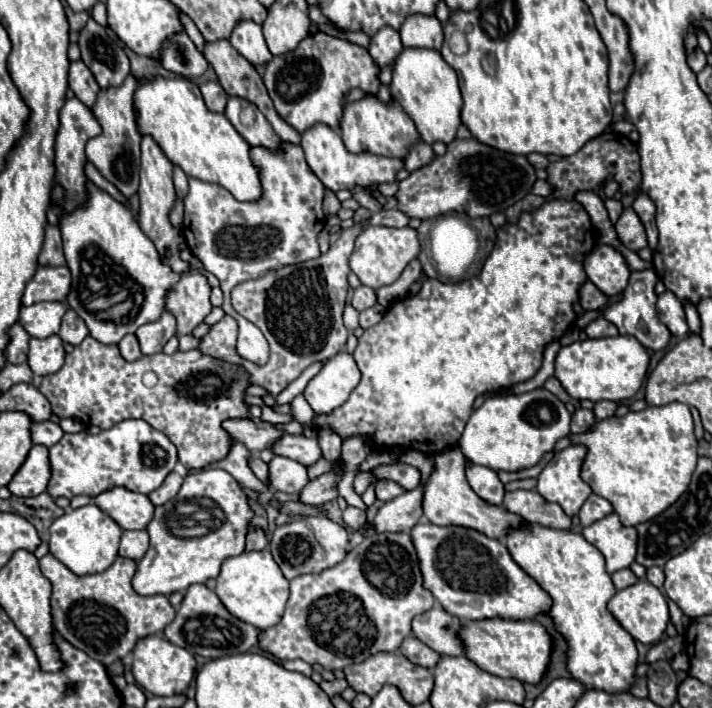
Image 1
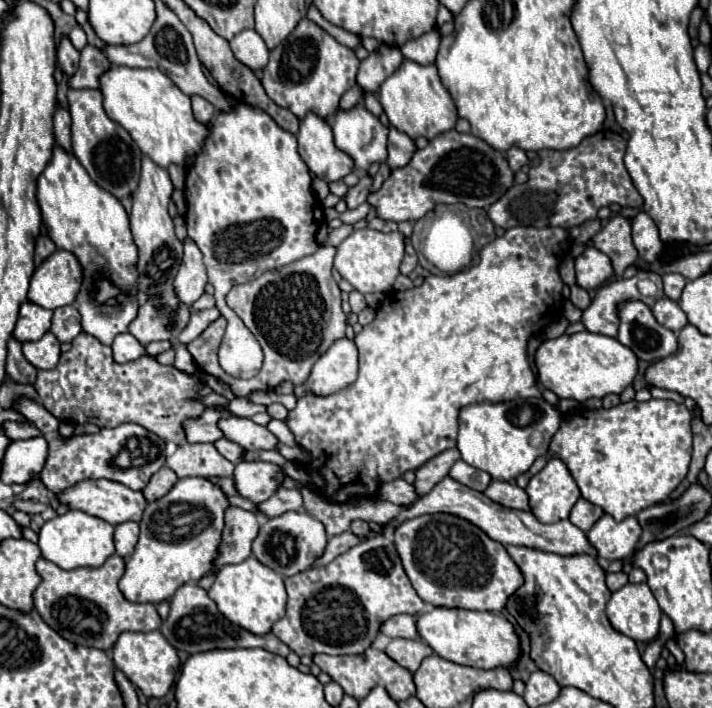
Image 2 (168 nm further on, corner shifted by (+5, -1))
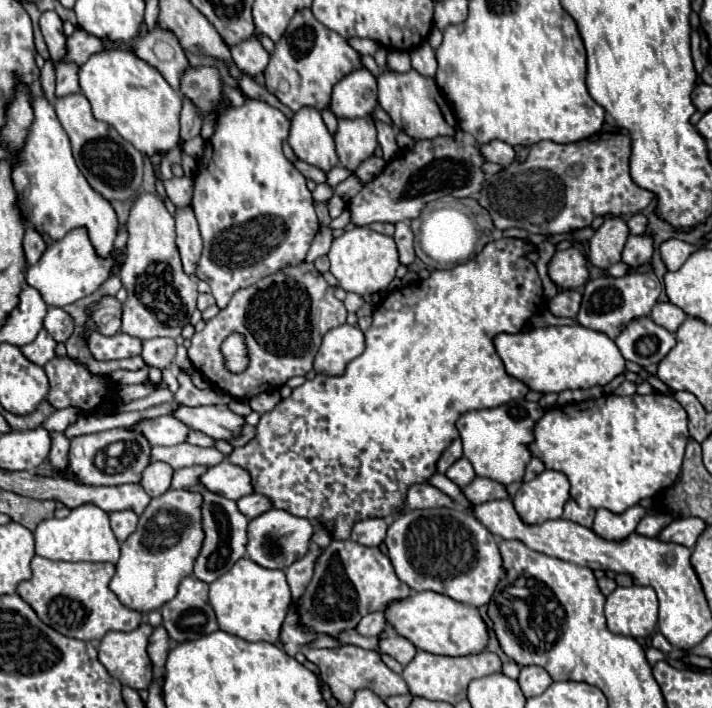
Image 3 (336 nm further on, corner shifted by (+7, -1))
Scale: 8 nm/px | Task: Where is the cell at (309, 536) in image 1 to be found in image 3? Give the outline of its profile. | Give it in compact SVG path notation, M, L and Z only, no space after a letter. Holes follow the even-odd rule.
M271 508L259 518L249 522L249 542L247 542L247 556L263 568L277 568L287 570L295 560L303 558L309 552L311 536L313 536L313 522L307 518L299 518L287 514L287 510Z

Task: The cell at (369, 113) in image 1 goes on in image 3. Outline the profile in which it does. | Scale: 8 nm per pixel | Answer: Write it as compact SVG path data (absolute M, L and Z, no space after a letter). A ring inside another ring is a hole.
M339 118L335 144L341 166L347 166L347 170L355 172L355 168L373 156L375 148L379 146L373 118Z

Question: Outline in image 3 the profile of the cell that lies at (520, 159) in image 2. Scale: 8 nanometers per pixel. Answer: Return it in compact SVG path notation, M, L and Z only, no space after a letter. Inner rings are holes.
M495 140L495 142L489 142L487 146L479 146L483 150L483 156L487 158L487 162L497 162L501 166L509 166L511 162L515 162L515 150L513 146L501 142L501 140Z

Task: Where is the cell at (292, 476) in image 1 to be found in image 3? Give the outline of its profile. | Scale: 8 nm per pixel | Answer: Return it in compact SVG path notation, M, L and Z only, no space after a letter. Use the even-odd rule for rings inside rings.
M223 460L219 466L209 468L207 474L201 478L201 482L211 492L225 496L229 500L239 500L255 492L251 486L251 474L227 460Z

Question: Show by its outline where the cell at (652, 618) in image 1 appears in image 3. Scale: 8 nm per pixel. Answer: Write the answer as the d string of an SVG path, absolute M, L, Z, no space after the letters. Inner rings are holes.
M651 586L615 588L605 602L607 626L615 634L643 638L657 626L657 596Z

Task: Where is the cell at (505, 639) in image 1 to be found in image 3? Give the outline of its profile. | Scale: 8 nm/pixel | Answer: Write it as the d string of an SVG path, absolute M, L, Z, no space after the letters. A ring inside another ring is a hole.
M413 592L411 598L393 602L385 616L397 634L409 638L419 650L441 656L471 656L487 650L489 628L475 606L467 606L435 592Z

